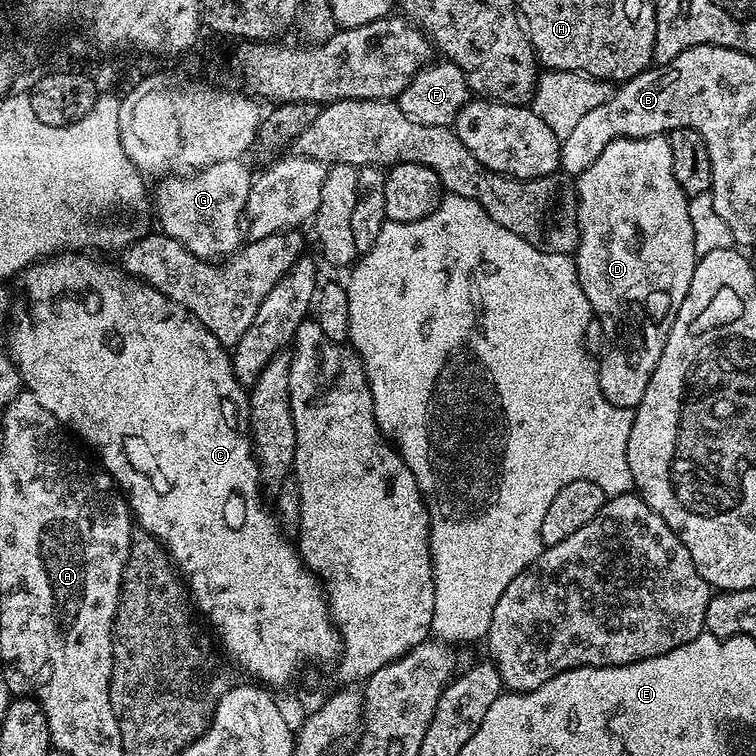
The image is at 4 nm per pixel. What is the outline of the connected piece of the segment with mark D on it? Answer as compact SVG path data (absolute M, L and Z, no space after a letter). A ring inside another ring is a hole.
M667 135L647 136L646 138L618 138L586 166L586 170L574 180L577 198L577 222L580 225L580 241L574 253L576 273L580 285L584 287L586 298L592 307L592 315L602 322L604 350L599 353L600 389L606 399L614 406L635 409L642 402L642 394L650 386L650 374L654 374L654 366L658 366L658 358L662 358L662 350L666 350L666 338L670 338L670 326L674 326L674 318L678 314L678 306L682 306L682 298L690 290L690 278L694 278L696 261L694 250L694 226L690 226L689 197L684 195L682 186L678 186L678 178L674 178L674 158L670 156L670 142Z

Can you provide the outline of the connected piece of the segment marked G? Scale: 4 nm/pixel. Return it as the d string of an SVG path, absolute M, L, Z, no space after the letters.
M243 159L223 160L191 174L165 175L159 181L161 184L156 188L156 200L154 196L154 220L156 212L156 220L160 223L159 231L165 236L174 238L183 248L190 250L190 254L203 260L216 262L221 258L231 256L242 244L240 232L242 236L242 221L245 219L244 207L254 179L254 172L251 172L244 163Z

